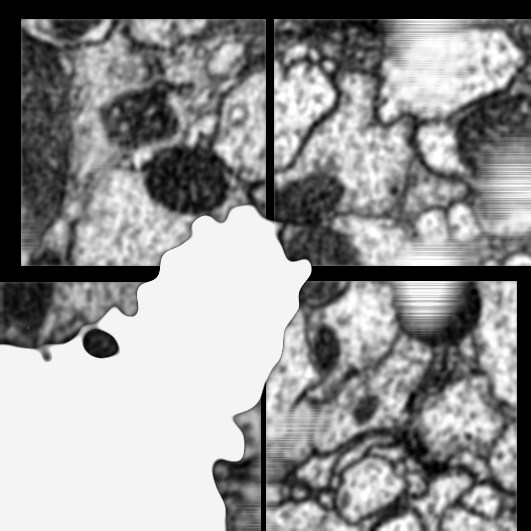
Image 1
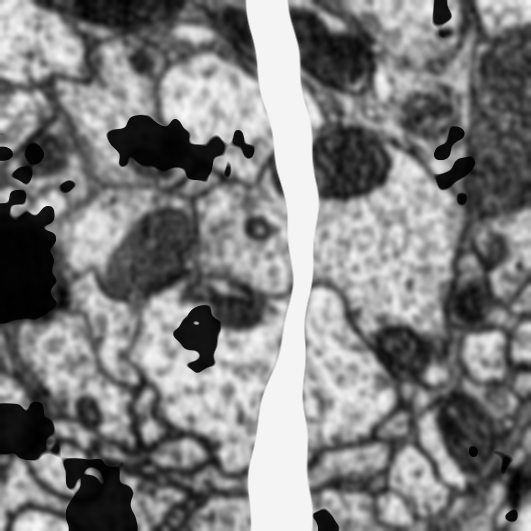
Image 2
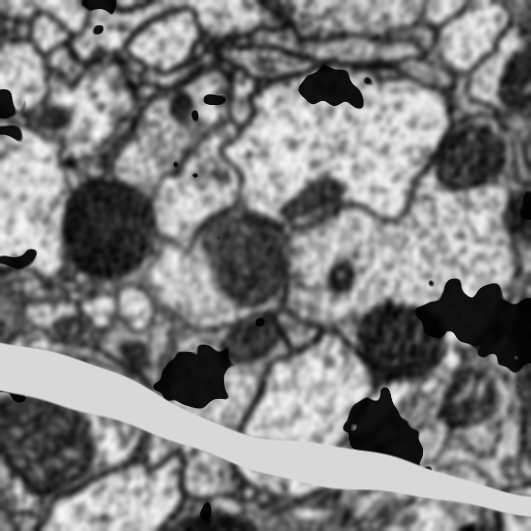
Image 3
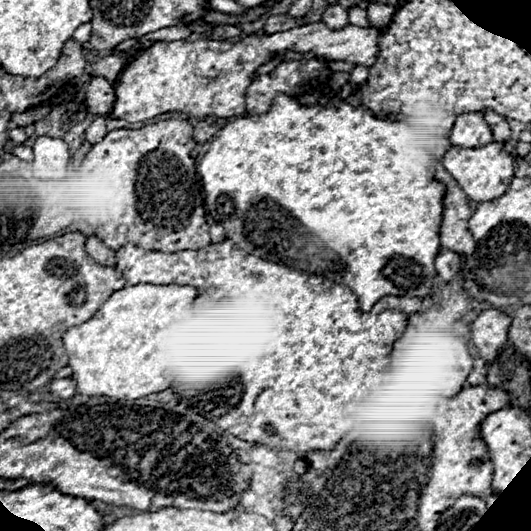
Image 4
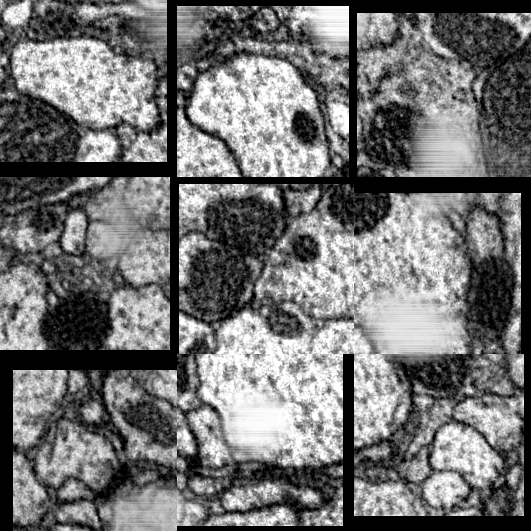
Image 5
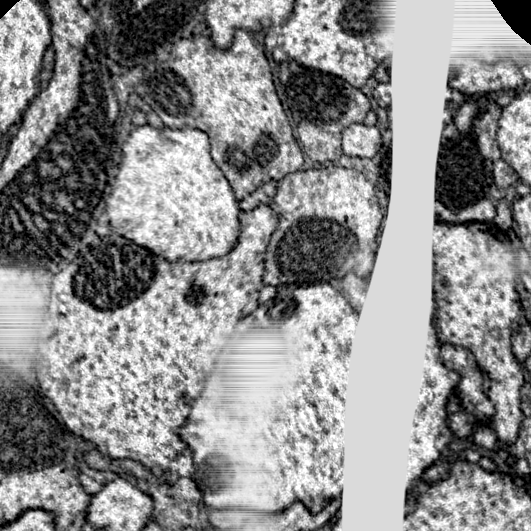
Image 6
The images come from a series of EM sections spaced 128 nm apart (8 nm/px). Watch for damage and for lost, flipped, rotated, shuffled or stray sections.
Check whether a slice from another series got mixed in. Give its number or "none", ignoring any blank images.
none

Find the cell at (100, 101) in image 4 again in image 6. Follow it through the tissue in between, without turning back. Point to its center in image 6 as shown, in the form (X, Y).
(482, 211)

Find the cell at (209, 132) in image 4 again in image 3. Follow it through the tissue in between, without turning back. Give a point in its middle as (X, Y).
(206, 184)

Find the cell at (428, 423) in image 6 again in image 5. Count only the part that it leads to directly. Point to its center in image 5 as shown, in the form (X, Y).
(297, 388)

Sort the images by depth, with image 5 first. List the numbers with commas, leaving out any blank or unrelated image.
5, 1, 3, 2, 6, 4

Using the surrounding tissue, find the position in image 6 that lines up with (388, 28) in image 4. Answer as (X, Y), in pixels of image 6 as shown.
(520, 493)

